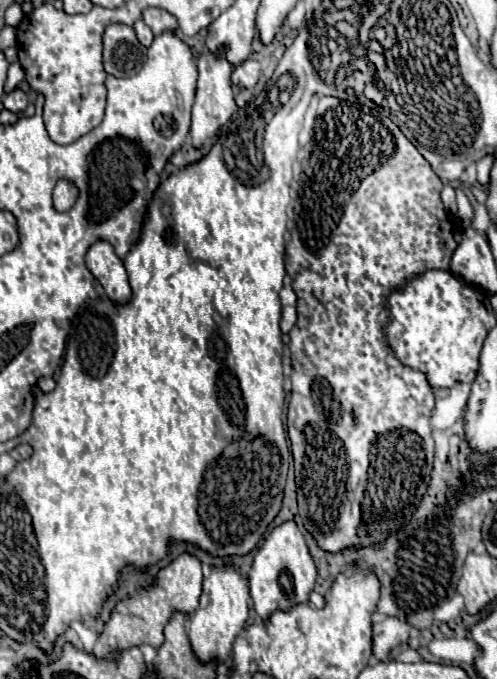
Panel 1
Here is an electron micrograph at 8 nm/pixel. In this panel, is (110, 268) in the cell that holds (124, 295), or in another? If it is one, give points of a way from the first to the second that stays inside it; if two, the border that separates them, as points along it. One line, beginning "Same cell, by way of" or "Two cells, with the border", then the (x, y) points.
Same cell, by way of (116, 279)

